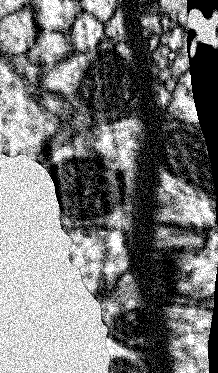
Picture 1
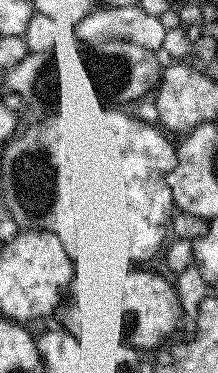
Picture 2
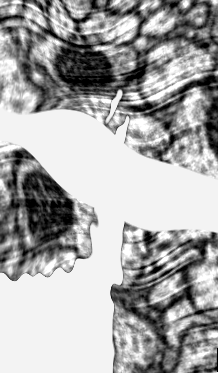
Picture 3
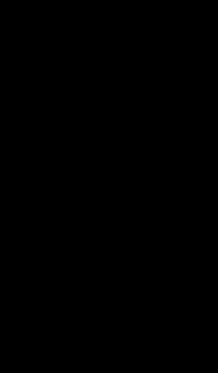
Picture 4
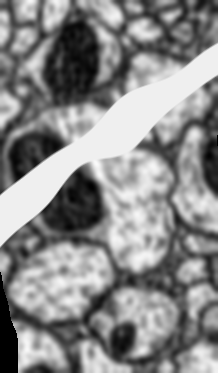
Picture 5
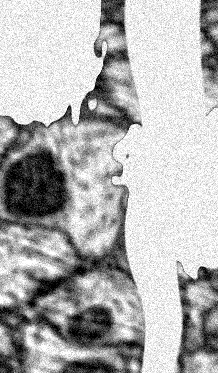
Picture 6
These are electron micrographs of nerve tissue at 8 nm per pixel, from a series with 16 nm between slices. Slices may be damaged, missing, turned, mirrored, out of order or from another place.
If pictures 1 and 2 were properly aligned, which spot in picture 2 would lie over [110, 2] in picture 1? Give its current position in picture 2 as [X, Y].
[81, 4]

